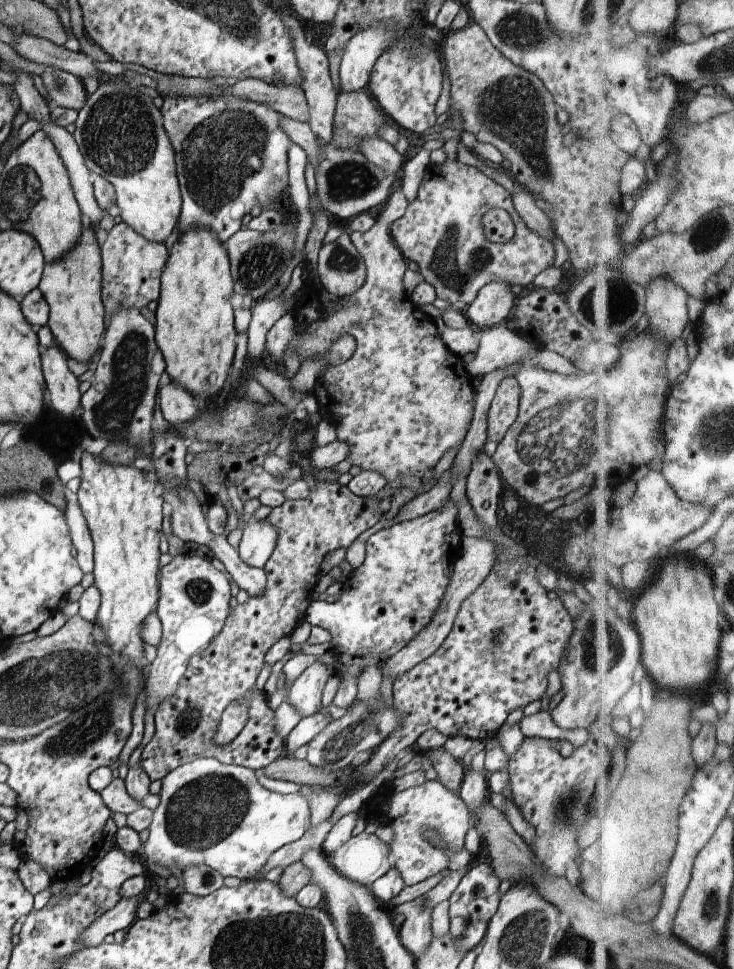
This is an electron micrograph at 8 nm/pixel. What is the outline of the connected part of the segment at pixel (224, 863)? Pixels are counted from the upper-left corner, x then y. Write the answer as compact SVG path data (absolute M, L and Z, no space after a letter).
M198 758L176 768L162 780L159 796L160 805L154 810L148 828L150 837L143 844L140 854L144 859L166 868L177 865L183 871L188 866L204 864L223 878L229 876L250 881L260 877L260 870L268 862L270 854L299 840L312 826L311 807L302 792L286 795L270 792L258 783L252 769L223 764L216 758Z

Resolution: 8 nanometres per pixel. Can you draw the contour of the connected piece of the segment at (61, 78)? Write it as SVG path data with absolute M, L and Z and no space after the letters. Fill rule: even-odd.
M46 65L41 77L48 97L57 107L82 110L88 95L78 76L62 68Z

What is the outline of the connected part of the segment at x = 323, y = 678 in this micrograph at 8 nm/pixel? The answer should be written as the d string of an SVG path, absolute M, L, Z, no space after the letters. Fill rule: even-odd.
M316 661L310 664L290 686L286 701L296 708L302 718L319 712L322 706L322 693L329 675L326 665Z

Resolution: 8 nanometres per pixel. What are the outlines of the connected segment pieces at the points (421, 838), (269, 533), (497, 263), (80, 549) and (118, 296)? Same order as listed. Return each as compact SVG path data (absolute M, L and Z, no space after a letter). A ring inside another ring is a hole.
M426 781L407 790L394 790L390 785L385 785L356 812L350 812L333 824L321 847L323 852L326 855L332 854L348 842L358 818L365 818L366 815L367 819L374 818L375 815L392 828L394 838L389 844L392 862L407 886L418 884L448 868L449 856L464 847L464 836L471 828L466 803L440 781Z
M252 518L243 532L238 548L240 559L252 568L264 569L276 547L278 530L272 528L272 524L268 524L266 519Z
M448 159L441 164L428 163L416 200L410 202L404 215L391 225L391 236L404 258L418 264L422 279L432 284L437 296L449 303L470 304L482 287L497 280L506 281L509 286L528 286L543 270L561 261L560 251L554 242L528 228L515 209L511 194L504 187L487 178L476 167L460 163L457 159ZM493 209L505 210L515 226L514 236L504 244L493 244L483 235L483 224L480 222Z
M66 500L65 520L69 529L69 536L76 548L76 562L83 575L93 572L93 541L87 522L76 500Z
M121 222L115 224L110 232L107 232L106 241L100 246L100 256L102 260L102 297L105 300L106 321L108 322L110 314L120 310L120 308L144 308L156 303L159 300L161 292L161 276L163 266L166 266L168 252L164 243L152 242L146 240L144 236L138 235L134 228Z

